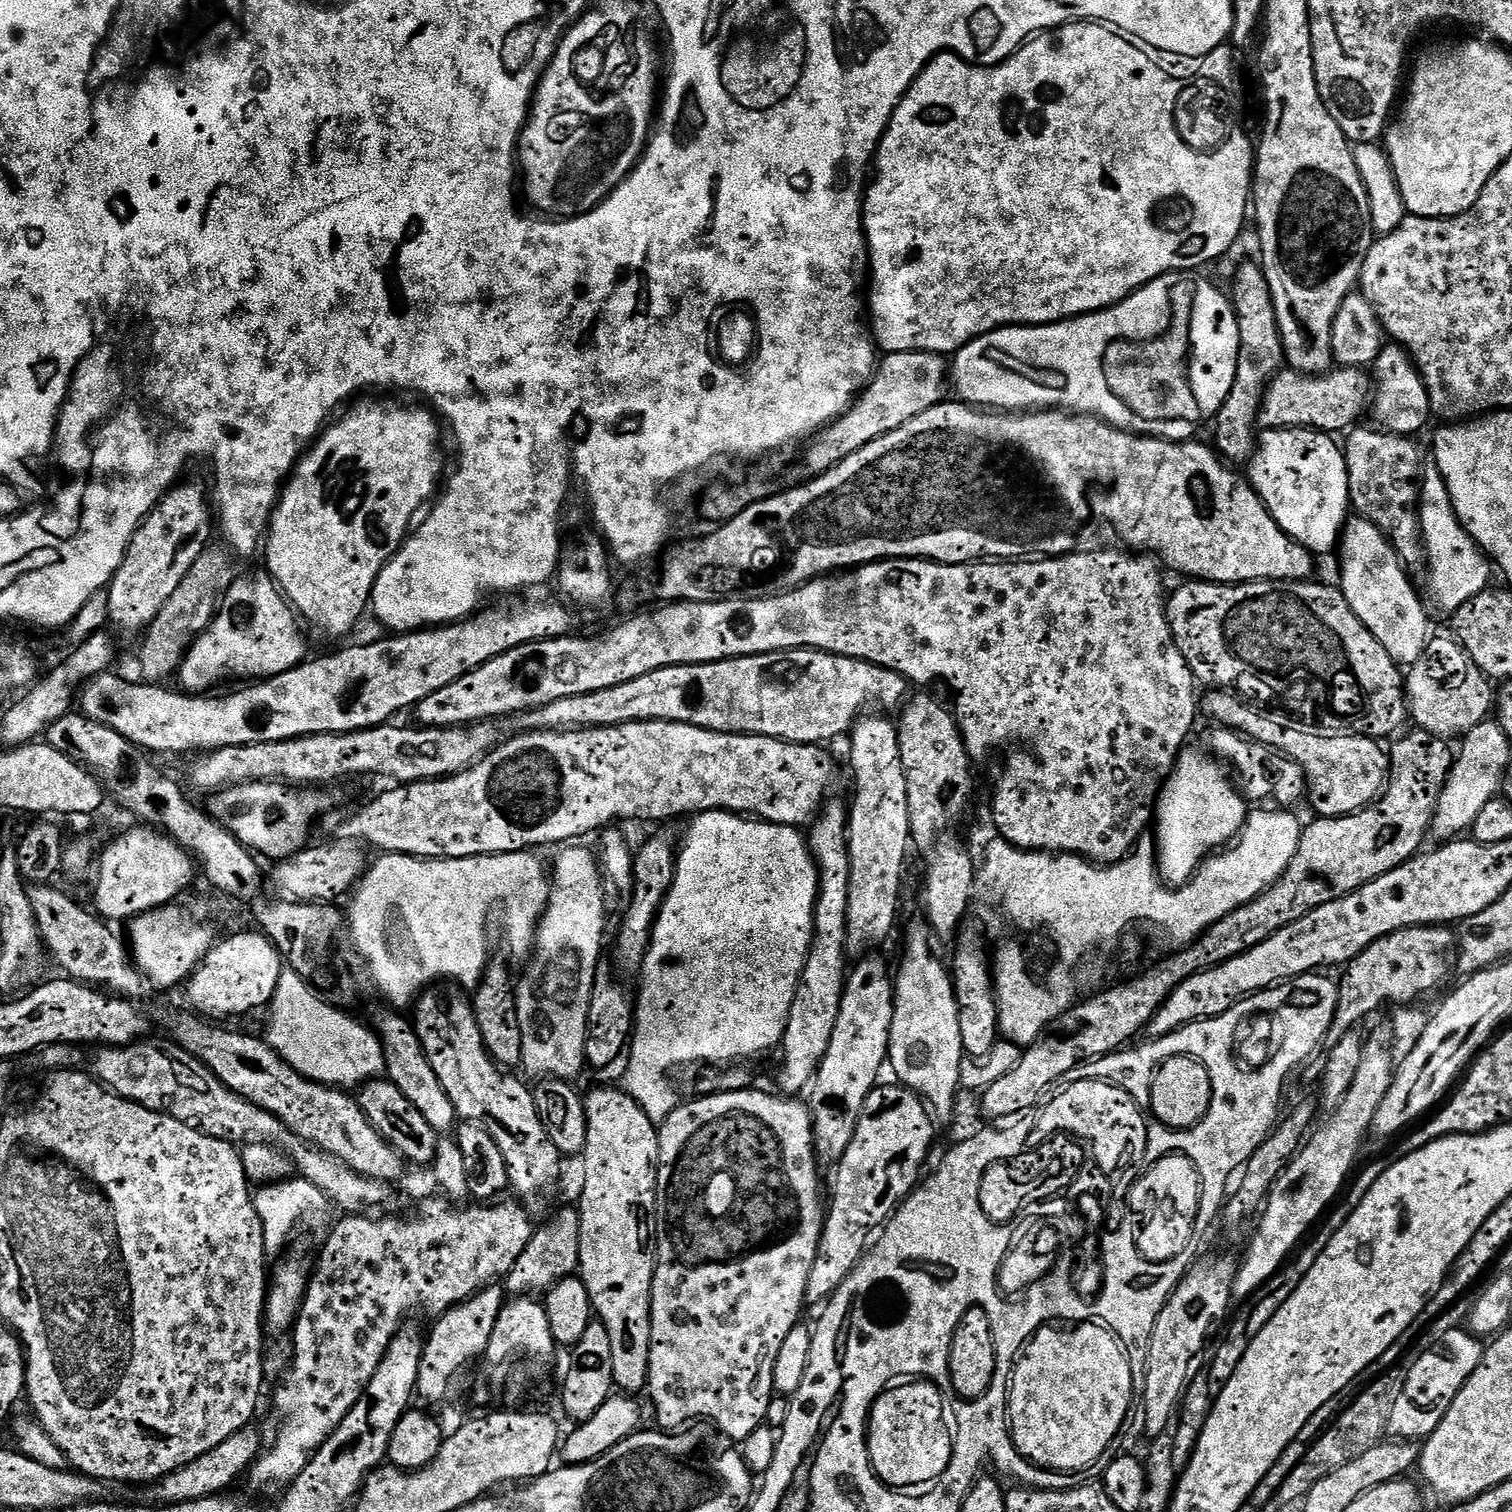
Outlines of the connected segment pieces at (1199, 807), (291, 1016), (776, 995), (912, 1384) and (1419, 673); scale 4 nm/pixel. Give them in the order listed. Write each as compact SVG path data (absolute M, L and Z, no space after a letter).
M1185 747L1184 751L1180 753L1176 765L1172 767L1172 772L1168 776L1168 781L1164 784L1164 790L1156 802L1154 817L1156 858L1160 869L1160 879L1169 886L1188 883L1209 856L1217 850L1223 849L1229 842L1235 841L1243 832L1250 811L1249 801L1234 783L1229 769L1205 749L1204 753L1202 749L1192 747Z
M281 971L276 992L270 1001L271 1007L267 1042L307 1080L316 1080L341 1090L352 1090L352 1087L363 1086L385 1071L384 1045L375 1031L369 1025L367 1028L359 1024L354 1017L344 1013L347 1011L325 999L299 972Z
M701 812L701 813L699 813L699 815L697 815L697 816L696 816L696 817L695 817L695 819L693 819L693 820L692 820L692 821L691 821L691 823L692 823L692 822L693 822L693 824L692 824L692 825L690 825L690 826L689 826L689 828L688 828L688 833L686 833L686 834L685 834L685 836L682 836L682 843L681 843L681 844L680 844L680 845L679 845L679 848L678 848L678 855L677 855L677 858L676 858L676 877L675 877L675 878L674 878L674 882L673 882L673 883L672 883L672 889L670 889L670 890L669 890L669 892L668 892L668 897L667 897L667 898L665 898L665 900L664 900L664 905L663 905L663 906L662 906L662 907L660 907L660 915L659 915L659 916L657 916L657 917L656 917L656 924L655 924L655 925L654 925L654 927L652 927L652 941L651 941L651 942L650 942L650 946L649 946L649 947L648 947L648 953L647 953L647 954L646 954L646 955L645 955L645 956L644 956L644 967L643 967L643 969L642 969L642 977L643 977L643 976L644 976L644 985L642 985L642 986L641 986L641 988L640 988L640 996L639 996L639 992L638 992L638 999L637 999L637 1000L636 1000L636 1001L635 1001L635 1004L634 1004L634 1035L633 1035L633 1037L632 1037L632 1039L631 1039L631 1041L630 1041L630 1055L629 1055L629 1056L628 1056L628 1057L627 1057L627 1060L628 1060L628 1059L629 1059L629 1060L628 1060L628 1085L626 1085L626 1091L627 1091L627 1093L628 1093L628 1095L630 1095L630 1096L632 1096L632 1097L633 1097L633 1098L634 1098L634 1099L636 1099L636 1101L637 1101L637 1102L638 1102L638 1106L642 1106L642 1110L643 1110L643 1111L644 1111L644 1113L645 1113L645 1114L646 1114L646 1115L647 1115L647 1116L649 1116L649 1118L650 1118L650 1119L651 1119L651 1120L653 1120L653 1122L662 1122L662 1121L664 1121L664 1119L665 1119L665 1118L666 1118L666 1117L667 1117L667 1116L668 1116L668 1115L670 1115L670 1113L672 1113L672 1111L674 1111L674 1110L675 1110L675 1108L676 1108L676 1106L677 1106L677 1103L678 1103L678 1097L676 1097L676 1088L675 1088L675 1086L674 1086L674 1085L672 1085L672 1080L671 1080L671 1078L670 1078L670 1077L668 1077L668 1071L670 1071L670 1070L671 1070L671 1068L680 1068L680 1067L682 1067L682 1066L683 1066L683 1064L696 1064L696 1063L698 1063L698 1062L699 1062L699 1060L709 1060L709 1061L708 1061L708 1062L707 1062L707 1063L708 1063L708 1064L709 1064L709 1065L712 1065L712 1066L732 1066L732 1065L735 1065L735 1064L736 1064L736 1063L737 1063L737 1062L746 1062L746 1061L744 1061L744 1060L746 1060L746 1059L748 1059L748 1060L752 1060L752 1059L754 1059L754 1058L755 1058L755 1056L760 1056L760 1055L762 1055L762 1054L763 1054L763 1052L768 1052L768 1051L770 1051L770 1050L771 1050L771 1048L776 1048L776 1049L779 1049L779 1048L780 1048L780 1047L781 1047L781 1044L782 1044L782 1041L783 1041L783 1039L784 1039L784 1031L785 1031L785 1030L786 1030L786 1026L787 1026L787 1025L788 1025L788 1019L789 1019L789 1018L790 1018L790 1010L791 1010L791 1009L792 1009L792 1007L793 1007L793 1006L794 1006L794 994L795 994L795 993L796 993L796 991L797 991L797 990L798 990L798 982L799 982L799 981L800 981L800 975L801 975L801 974L802 974L802 970L803 970L803 969L804 969L804 967L805 967L805 966L806 966L806 958L807 958L807 957L808 957L808 955L809 955L809 954L810 954L810 946L811 946L811 945L812 945L812 935L813 935L813 934L814 934L814 914L815 914L815 910L816 910L816 896L817 896L817 895L818 895L818 894L819 894L819 892L820 892L820 871L819 871L819 870L817 870L817 868L816 868L816 862L815 862L815 860L813 860L813 858L812 858L812 850L811 850L811 848L809 848L809 847L808 847L808 842L807 842L807 839L806 839L806 836L805 836L805 833L804 833L804 832L803 832L803 831L801 831L801 829L800 829L800 828L799 828L799 827L796 827L796 826L793 826L793 825L791 825L791 824L769 824L769 823L768 823L768 821L767 821L767 820L761 820L761 819L759 819L759 818L745 818L745 817L744 817L744 816L743 816L743 815L740 815L740 814L737 814L737 813L734 813L734 812Z
M912 1380L885 1389L876 1400L868 1419L868 1453L876 1476L889 1488L908 1490L910 1486L929 1485L949 1466L957 1419L943 1394L932 1381Z
M1431 637L1420 659L1411 665L1405 685L1409 717L1421 731L1447 740L1462 738L1484 722L1494 708L1494 688L1453 637Z

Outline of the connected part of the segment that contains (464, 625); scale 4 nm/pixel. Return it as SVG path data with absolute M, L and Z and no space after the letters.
M516 600L509 608L487 608L454 624L425 626L415 632L389 635L389 640L376 640L373 644L344 648L333 656L320 656L317 660L305 659L296 668L251 683L254 685L250 688L224 697L212 696L216 694L185 694L180 690L171 692L166 688L168 686L157 686L155 683L131 684L130 681L115 676L115 671L109 670L89 680L79 689L78 708L94 722L117 731L122 738L136 744L148 754L207 754L230 746L282 742L297 740L300 736L379 728L381 724L389 723L395 712L400 712L403 708L415 709L422 698L430 698L434 690L442 690L442 686L458 682L458 678L478 670L478 666L490 662L490 658L498 658L523 644L533 644L536 640L554 636L567 636L573 631L571 614L556 600Z

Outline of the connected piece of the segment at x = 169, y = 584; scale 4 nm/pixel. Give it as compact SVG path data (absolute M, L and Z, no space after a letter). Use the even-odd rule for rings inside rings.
M177 483L168 489L160 503L148 513L138 526L122 562L107 586L109 594L109 621L120 632L143 633L158 612L165 606L170 594L182 583L195 559L210 544L208 535L214 532L214 524L208 521L210 500L196 484Z

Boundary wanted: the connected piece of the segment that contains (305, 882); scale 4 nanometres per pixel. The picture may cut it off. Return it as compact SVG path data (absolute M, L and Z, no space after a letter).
M335 842L336 844L320 844L317 848L305 846L286 860L275 866L270 880L281 888L285 897L297 902L336 902L344 891L347 893L363 877L366 871L363 847L352 842Z

